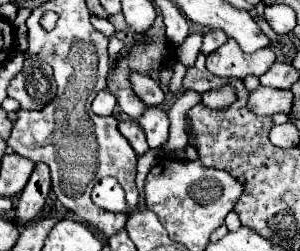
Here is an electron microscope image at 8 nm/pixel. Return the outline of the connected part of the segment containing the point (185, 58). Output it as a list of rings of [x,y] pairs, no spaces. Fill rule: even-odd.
[[[193,32],[187,36],[187,40],[177,48],[177,58],[183,66],[189,66],[191,62],[195,62],[199,48],[203,44],[203,32]]]

